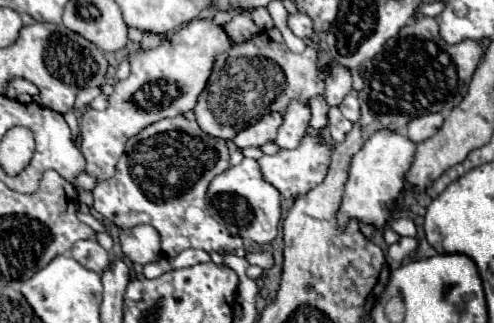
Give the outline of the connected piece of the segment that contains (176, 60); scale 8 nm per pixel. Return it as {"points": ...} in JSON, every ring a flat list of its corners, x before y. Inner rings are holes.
{"points":[[202,18,192,20,190,24,170,34,156,50,132,54,130,76,124,82,116,82,114,94,108,98,108,108,104,112,84,112,84,140,80,126,80,150,88,162,86,172,96,180,114,176,114,168,124,154,124,144,128,138,156,120,180,116,188,110,194,110,196,100,212,74,214,58,222,52,228,52,230,44,232,42,222,26,214,24,210,18],[170,64,184,64,184,68]]}

